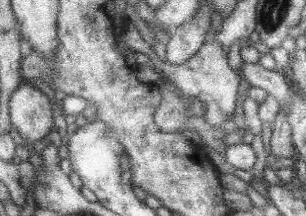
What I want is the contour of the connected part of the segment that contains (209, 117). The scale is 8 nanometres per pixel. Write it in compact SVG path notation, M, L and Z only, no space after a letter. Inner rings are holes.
M129 21L125 24L123 41L129 46L129 50L146 55L149 59L148 64L141 66L137 72L141 81L151 83L153 86L158 87L158 85L161 84L159 75L163 75L173 83L183 95L196 98L201 103L204 102L204 104L207 105L207 109L204 113L205 121L211 128L217 128L219 125L223 125L230 117L234 116L239 77L236 72L229 68L225 52L216 43L211 43L210 41L206 42L193 58L187 60L185 63L173 65L167 61L160 61L152 48L142 40L135 26Z

